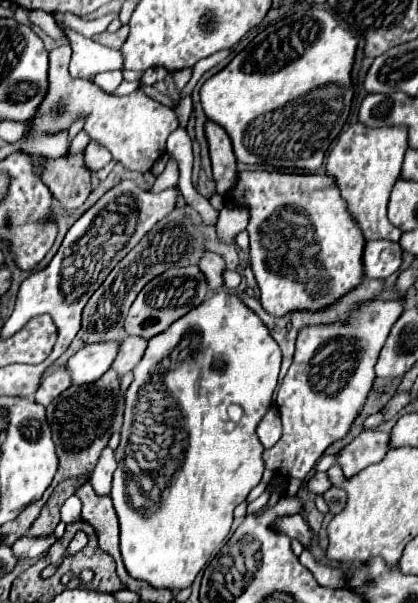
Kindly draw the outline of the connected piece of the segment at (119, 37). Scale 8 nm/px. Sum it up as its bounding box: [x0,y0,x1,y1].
[93,25,129,49]

